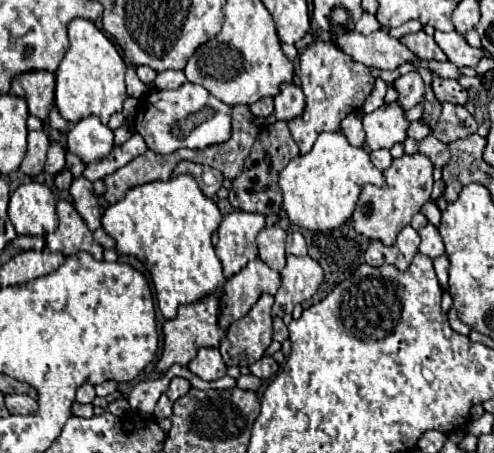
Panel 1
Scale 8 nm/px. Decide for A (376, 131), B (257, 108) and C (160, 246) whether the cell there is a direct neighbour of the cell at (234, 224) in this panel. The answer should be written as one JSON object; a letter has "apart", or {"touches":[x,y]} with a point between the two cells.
{"A":"apart","B":"apart","C":{"touches":[219,262]}}

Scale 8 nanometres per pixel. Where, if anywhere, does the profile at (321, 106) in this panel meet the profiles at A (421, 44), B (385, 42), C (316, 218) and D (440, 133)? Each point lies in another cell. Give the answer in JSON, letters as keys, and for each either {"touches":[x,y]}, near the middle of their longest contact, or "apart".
{"A":"apart","B":{"touches":[349,55]},"C":{"touches":[315,141]},"D":"apart"}

